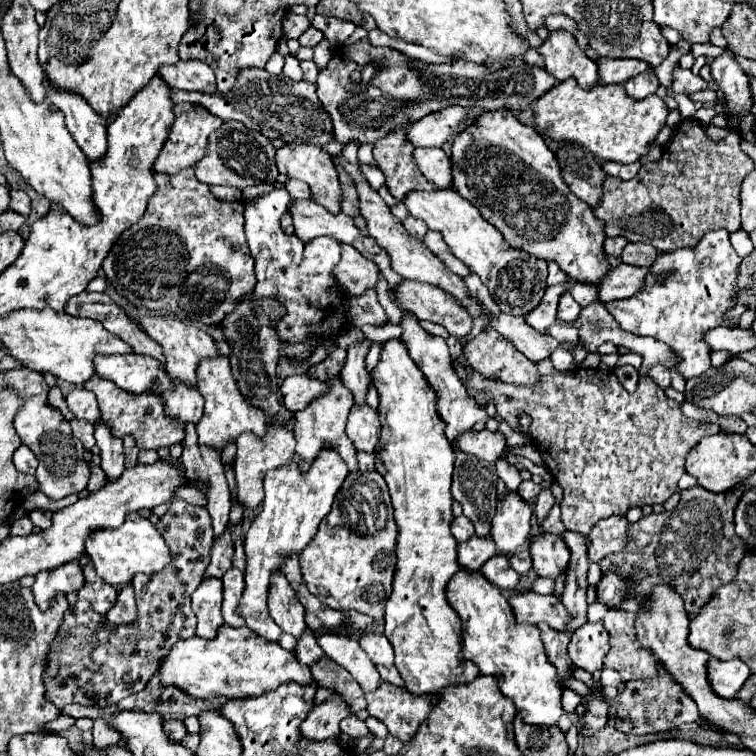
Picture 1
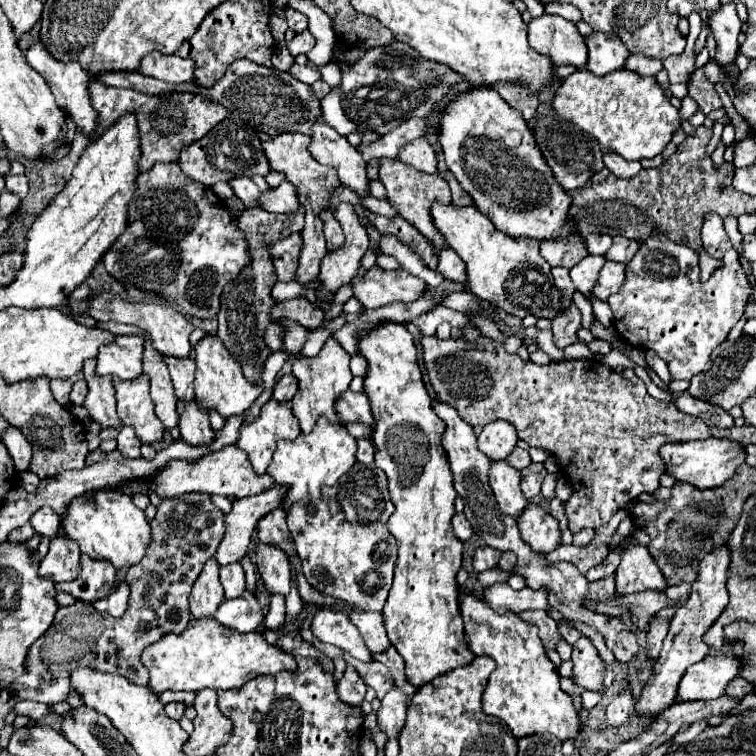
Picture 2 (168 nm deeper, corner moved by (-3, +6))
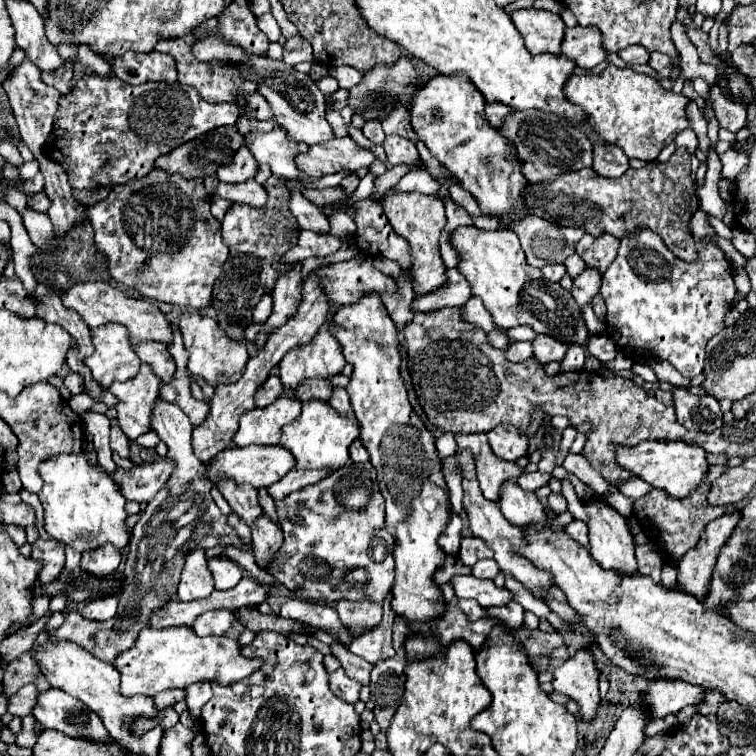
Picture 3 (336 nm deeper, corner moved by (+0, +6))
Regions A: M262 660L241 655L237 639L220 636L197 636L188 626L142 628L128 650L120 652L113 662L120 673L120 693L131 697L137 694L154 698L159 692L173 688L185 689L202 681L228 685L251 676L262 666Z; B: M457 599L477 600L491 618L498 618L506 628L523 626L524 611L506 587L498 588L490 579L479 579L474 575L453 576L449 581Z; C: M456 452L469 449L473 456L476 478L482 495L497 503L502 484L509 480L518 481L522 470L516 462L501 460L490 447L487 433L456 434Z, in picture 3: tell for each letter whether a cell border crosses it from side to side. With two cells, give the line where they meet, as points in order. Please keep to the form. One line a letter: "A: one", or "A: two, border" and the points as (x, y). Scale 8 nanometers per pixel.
A: one
B: two, border (512, 601), (502, 605), (488, 606), (485, 609)
C: one

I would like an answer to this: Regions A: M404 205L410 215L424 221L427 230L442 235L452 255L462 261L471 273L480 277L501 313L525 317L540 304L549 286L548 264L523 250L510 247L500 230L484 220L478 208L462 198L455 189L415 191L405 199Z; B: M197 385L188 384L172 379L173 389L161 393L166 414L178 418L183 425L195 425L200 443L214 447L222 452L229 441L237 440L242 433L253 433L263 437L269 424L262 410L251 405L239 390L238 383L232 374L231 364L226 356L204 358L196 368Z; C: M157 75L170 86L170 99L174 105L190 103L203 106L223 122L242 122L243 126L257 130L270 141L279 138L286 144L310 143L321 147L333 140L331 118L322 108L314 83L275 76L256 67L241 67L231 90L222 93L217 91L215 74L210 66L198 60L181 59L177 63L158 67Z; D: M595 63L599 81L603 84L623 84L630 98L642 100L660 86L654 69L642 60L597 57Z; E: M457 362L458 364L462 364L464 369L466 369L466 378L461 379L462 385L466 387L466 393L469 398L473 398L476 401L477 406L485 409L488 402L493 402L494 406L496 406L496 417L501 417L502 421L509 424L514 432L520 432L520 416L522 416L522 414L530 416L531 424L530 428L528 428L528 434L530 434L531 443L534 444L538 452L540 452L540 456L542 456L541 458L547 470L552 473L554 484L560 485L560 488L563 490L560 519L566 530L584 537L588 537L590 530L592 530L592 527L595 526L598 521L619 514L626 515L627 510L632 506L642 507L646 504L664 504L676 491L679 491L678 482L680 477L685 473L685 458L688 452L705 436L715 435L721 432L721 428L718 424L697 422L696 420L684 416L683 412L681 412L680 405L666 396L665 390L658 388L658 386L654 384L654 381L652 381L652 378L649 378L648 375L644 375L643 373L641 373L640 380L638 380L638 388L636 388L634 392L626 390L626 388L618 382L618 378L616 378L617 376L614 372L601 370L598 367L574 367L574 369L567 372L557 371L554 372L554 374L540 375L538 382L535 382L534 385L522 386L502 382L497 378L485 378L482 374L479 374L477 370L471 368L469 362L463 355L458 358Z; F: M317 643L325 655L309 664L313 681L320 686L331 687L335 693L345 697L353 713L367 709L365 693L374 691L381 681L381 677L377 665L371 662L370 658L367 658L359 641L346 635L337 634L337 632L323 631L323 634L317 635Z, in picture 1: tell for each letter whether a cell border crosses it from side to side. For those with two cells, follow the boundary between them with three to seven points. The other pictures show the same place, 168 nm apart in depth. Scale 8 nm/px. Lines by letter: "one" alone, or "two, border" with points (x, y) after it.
A: one
B: two, border (197, 385), (198, 391), (203, 398), (203, 409), (196, 425)
C: two, border (171, 89), (204, 90), (207, 93), (216, 91)
D: two, border (651, 68), (646, 69), (642, 73), (635, 74), (623, 84)
E: one
F: two, border (324, 655), (341, 665), (357, 682), (364, 693)

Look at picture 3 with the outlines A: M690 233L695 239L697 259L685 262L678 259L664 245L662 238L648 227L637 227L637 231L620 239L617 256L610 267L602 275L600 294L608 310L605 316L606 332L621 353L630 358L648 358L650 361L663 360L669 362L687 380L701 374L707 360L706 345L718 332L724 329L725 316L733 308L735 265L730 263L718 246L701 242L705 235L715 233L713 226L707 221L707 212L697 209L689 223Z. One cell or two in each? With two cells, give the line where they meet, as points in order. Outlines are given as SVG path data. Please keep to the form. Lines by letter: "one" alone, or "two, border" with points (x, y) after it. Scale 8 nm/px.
A: one

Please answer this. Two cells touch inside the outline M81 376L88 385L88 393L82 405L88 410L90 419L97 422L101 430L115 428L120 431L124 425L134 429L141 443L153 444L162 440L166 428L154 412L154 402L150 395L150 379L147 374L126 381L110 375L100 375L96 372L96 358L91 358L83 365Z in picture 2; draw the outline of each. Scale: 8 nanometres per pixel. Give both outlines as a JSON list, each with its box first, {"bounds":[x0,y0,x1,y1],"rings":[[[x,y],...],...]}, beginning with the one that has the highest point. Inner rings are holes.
[{"bounds":[81,358,123,431],"rings":[[[96,358],[86,360],[81,376],[88,385],[88,393],[82,405],[88,410],[90,419],[97,422],[101,430],[115,428],[120,431],[123,429],[117,415],[112,377],[96,372]]]},{"bounds":[112,374,166,444],"rings":[[[141,374],[126,381],[112,377],[112,383],[117,415],[122,425],[132,427],[141,443],[153,444],[162,440],[166,428],[154,412],[149,376]]]}]

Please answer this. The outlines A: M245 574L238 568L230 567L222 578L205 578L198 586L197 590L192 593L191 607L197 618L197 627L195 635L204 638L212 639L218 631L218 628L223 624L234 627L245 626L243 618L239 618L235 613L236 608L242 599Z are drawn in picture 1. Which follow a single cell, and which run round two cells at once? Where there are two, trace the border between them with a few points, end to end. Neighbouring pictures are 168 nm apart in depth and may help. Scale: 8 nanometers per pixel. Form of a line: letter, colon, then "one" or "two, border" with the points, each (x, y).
A: two, border (221, 579), (222, 600), (220, 611), (224, 623)

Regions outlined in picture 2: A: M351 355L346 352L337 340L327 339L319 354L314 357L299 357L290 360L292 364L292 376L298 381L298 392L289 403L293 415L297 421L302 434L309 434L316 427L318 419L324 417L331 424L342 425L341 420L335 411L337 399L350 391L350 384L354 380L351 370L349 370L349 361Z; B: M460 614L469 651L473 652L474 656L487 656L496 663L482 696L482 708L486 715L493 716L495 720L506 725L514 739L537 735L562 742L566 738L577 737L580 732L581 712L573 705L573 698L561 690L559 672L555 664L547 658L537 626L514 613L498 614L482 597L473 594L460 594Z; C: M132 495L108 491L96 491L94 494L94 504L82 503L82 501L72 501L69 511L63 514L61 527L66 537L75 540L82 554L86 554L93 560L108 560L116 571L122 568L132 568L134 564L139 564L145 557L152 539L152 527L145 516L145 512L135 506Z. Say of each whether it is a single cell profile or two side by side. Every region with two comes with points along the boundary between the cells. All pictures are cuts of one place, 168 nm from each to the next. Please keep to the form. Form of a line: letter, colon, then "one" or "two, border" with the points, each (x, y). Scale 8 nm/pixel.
A: one
B: one
C: one

